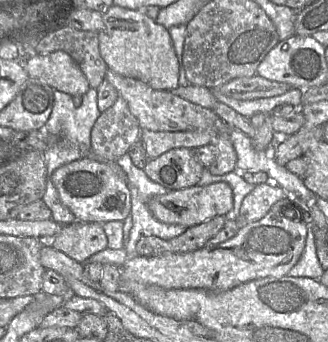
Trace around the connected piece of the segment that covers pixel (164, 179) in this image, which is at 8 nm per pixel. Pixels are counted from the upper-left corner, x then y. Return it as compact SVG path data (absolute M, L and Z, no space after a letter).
M175 148L149 159L144 171L152 181L171 191L198 185L204 169L192 149Z

